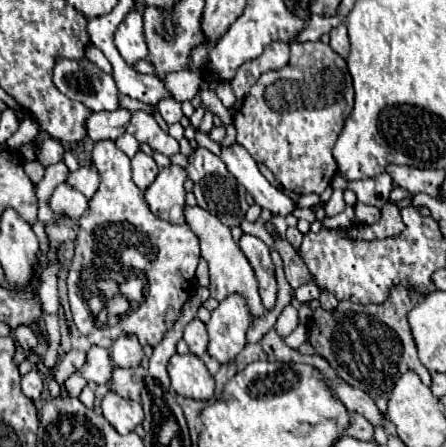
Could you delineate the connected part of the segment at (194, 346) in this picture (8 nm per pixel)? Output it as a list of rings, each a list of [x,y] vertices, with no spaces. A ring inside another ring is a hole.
[[[193,318],[183,332],[183,340],[189,344],[189,350],[197,356],[203,356],[207,352],[207,330],[205,324],[199,318]]]

